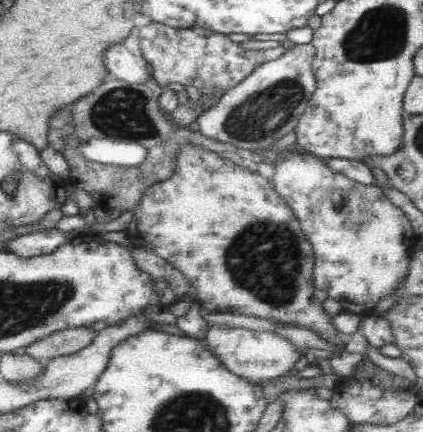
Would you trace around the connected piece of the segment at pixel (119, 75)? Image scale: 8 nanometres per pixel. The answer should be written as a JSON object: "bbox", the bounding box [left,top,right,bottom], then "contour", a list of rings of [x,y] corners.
{"bbox":[102,34,150,85],"contour":[[[132,34],[106,48],[102,60],[107,76],[126,85],[146,82],[150,76],[147,63],[139,53],[136,37]]]}

